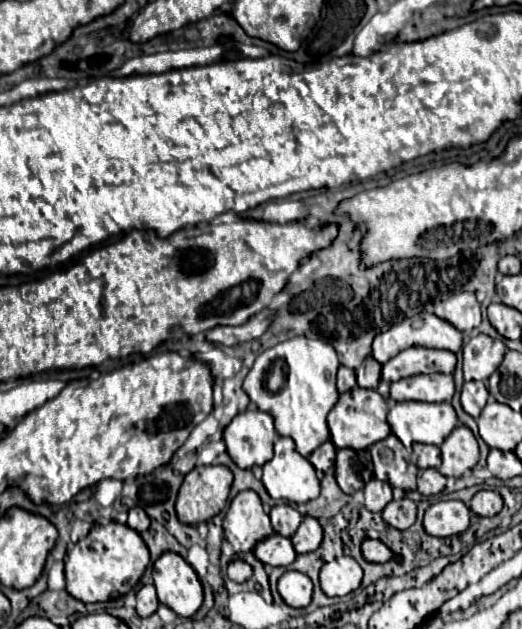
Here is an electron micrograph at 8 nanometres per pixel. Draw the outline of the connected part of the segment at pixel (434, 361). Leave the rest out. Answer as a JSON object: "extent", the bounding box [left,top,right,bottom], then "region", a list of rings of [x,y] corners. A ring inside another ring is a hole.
{"extent":[382,347,456,383],"region":[[[410,347],[382,365],[382,379],[386,383],[394,383],[398,379],[412,377],[418,373],[452,373],[454,367],[456,355],[450,351]]]}

